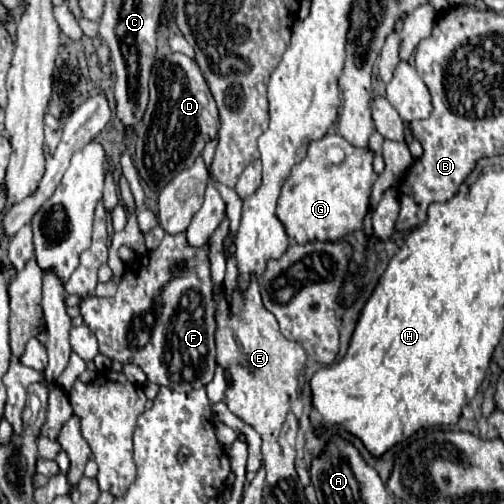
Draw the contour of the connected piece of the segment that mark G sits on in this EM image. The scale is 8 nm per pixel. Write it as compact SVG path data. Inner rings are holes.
M329 132L321 140L309 144L307 156L293 166L277 202L277 216L283 222L287 236L297 244L305 244L313 240L339 240L351 232L363 230L371 188L377 180L373 158L375 152L371 148L353 148L353 144L337 132ZM329 146L339 146L345 152L341 164L331 164L327 160Z

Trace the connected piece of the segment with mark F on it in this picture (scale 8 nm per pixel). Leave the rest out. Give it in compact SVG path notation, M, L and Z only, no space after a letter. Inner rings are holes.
M185 232L165 234L159 248L147 254L147 268L145 256L137 258L129 268L125 268L113 298L81 298L79 310L85 324L97 336L99 352L111 360L119 360L121 364L137 364L147 374L149 382L173 388L177 392L191 392L213 380L217 322L209 268L209 244L195 248L185 240Z

